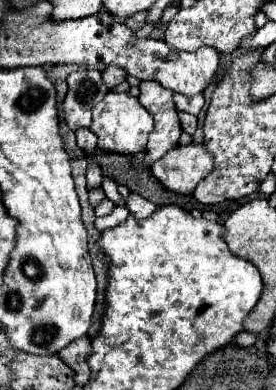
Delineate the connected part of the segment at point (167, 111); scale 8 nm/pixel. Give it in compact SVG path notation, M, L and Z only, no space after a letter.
M141 81L139 103L153 115L155 127L149 135L147 143L147 163L161 159L167 151L179 145L181 125L177 117L177 109L173 105L173 91L161 87L157 81Z

